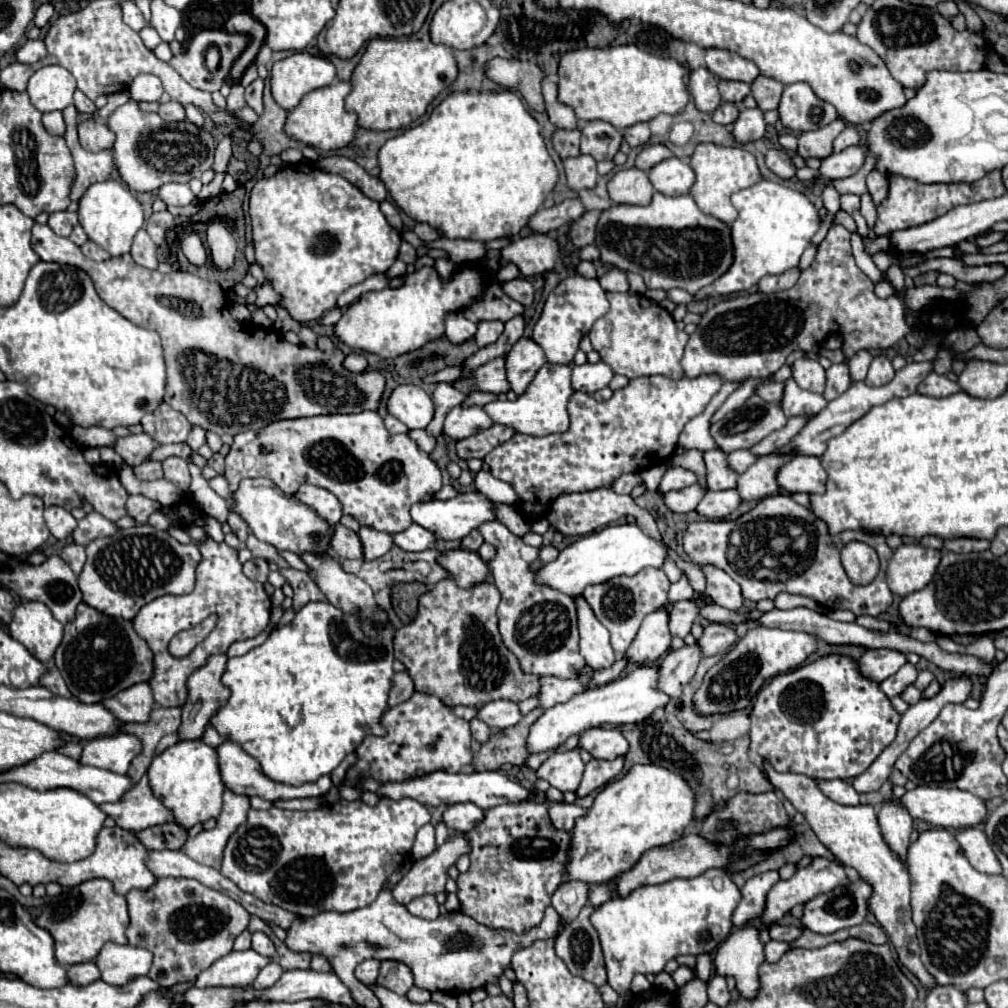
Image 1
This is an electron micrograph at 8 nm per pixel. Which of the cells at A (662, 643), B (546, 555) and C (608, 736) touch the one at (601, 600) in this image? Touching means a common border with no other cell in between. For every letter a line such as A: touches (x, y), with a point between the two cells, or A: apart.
A: touches (639, 627)
B: apart
C: apart

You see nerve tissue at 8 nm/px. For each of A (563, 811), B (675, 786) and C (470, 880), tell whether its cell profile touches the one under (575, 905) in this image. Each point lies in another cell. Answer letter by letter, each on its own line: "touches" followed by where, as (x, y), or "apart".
A: apart
B: touches (578, 880)
C: touches (554, 892)

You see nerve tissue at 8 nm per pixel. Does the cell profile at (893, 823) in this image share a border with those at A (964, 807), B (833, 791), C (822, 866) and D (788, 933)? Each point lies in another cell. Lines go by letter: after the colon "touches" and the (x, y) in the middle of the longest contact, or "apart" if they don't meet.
A: touches (905, 810)
B: apart
C: apart
D: apart

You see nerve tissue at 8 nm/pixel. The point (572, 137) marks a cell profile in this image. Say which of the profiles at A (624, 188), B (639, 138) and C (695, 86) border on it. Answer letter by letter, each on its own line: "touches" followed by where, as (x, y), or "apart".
A: apart
B: apart
C: apart

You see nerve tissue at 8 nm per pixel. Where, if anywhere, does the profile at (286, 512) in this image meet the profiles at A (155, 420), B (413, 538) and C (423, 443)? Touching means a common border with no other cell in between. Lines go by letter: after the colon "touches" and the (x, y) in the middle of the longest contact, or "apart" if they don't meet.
A: apart
B: apart
C: apart

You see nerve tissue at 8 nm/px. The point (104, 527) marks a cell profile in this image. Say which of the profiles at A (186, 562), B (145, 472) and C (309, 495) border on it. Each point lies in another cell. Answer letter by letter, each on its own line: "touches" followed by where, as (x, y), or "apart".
A: touches (103, 536)
B: apart
C: apart

